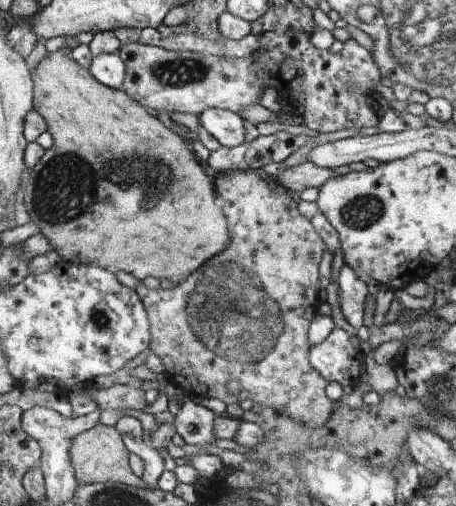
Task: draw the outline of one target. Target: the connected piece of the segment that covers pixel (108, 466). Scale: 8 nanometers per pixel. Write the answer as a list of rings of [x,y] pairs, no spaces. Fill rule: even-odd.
[[[97,423],[94,427],[79,433],[72,439],[70,463],[72,463],[74,475],[80,485],[121,482],[136,488],[143,488],[142,481],[132,473],[128,459],[130,459],[130,453],[128,453],[128,449],[122,441],[122,435],[116,426],[109,427]]]

